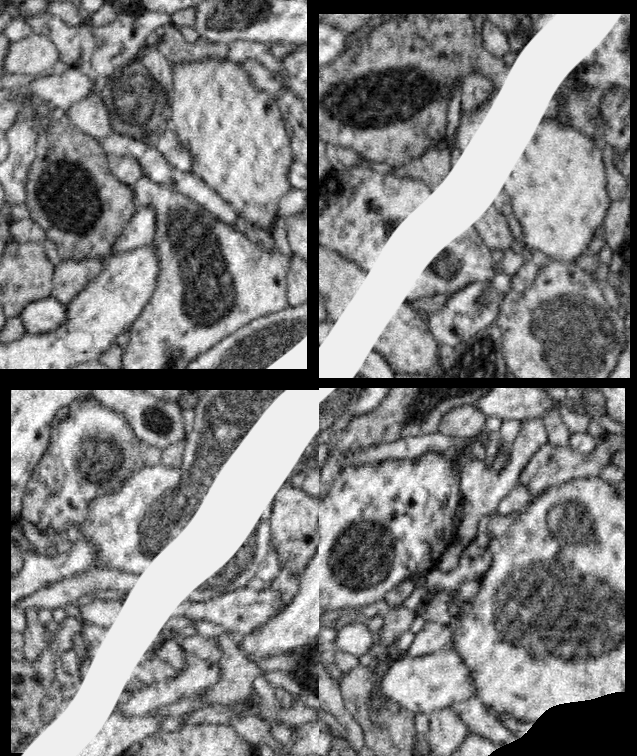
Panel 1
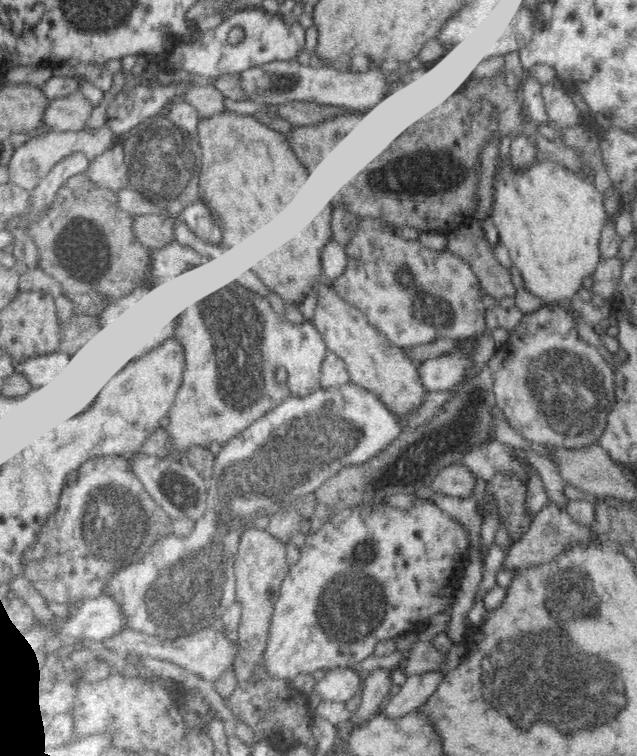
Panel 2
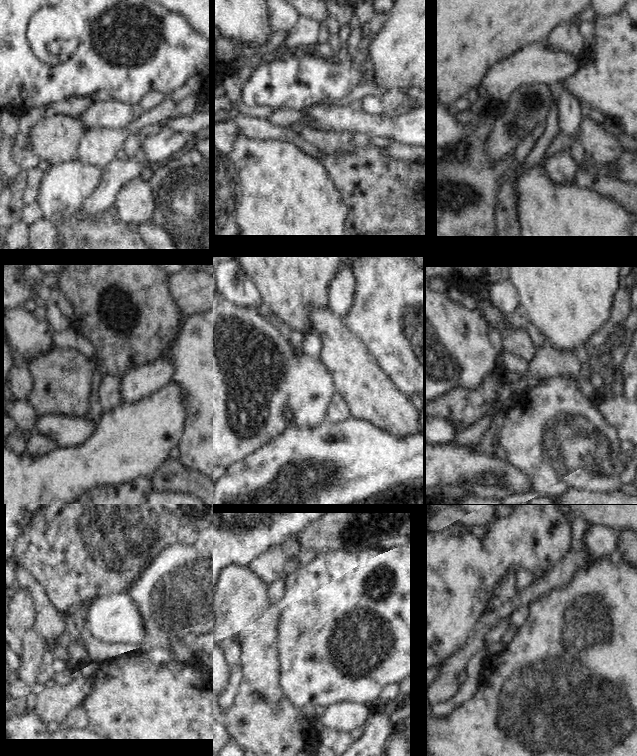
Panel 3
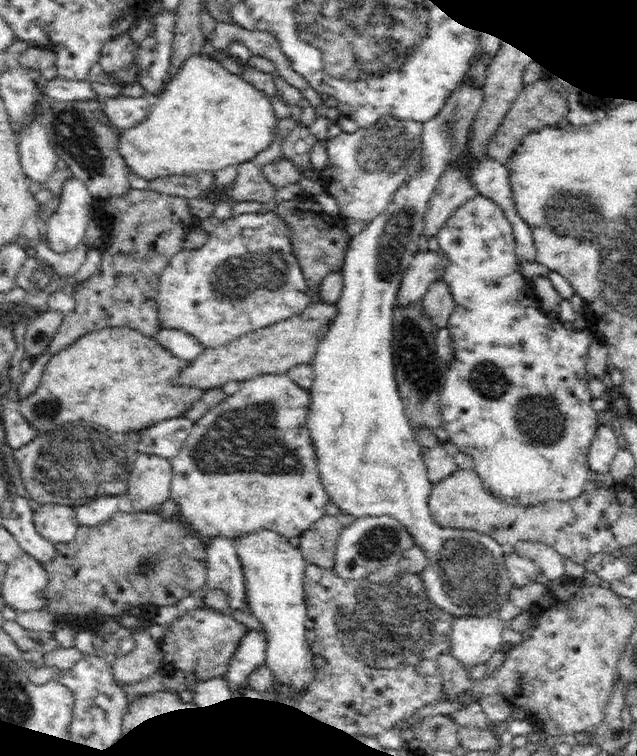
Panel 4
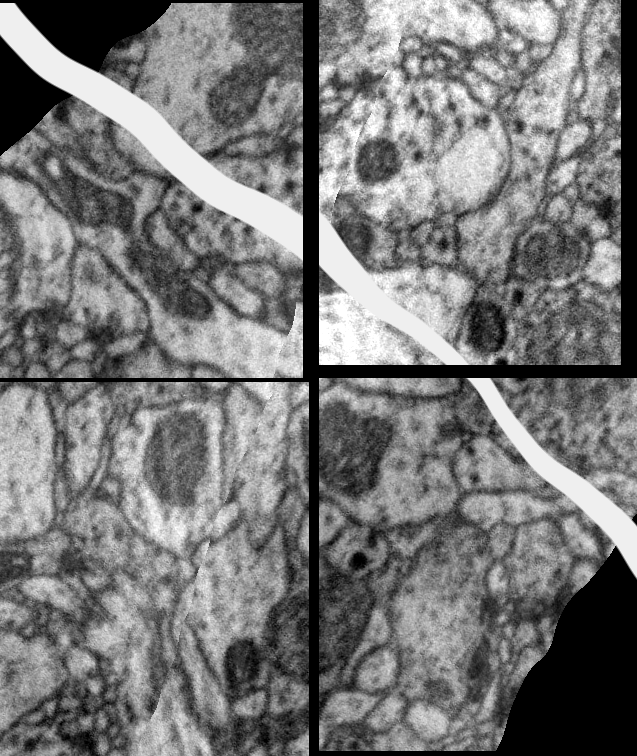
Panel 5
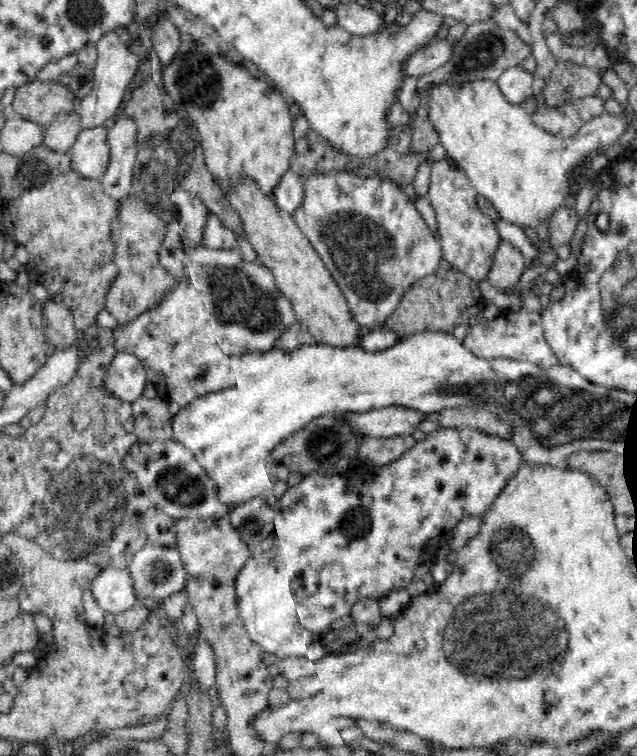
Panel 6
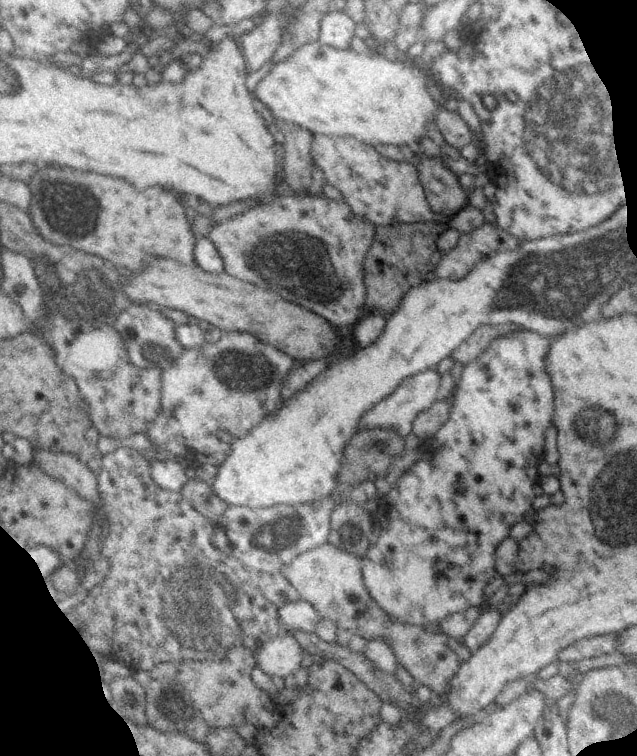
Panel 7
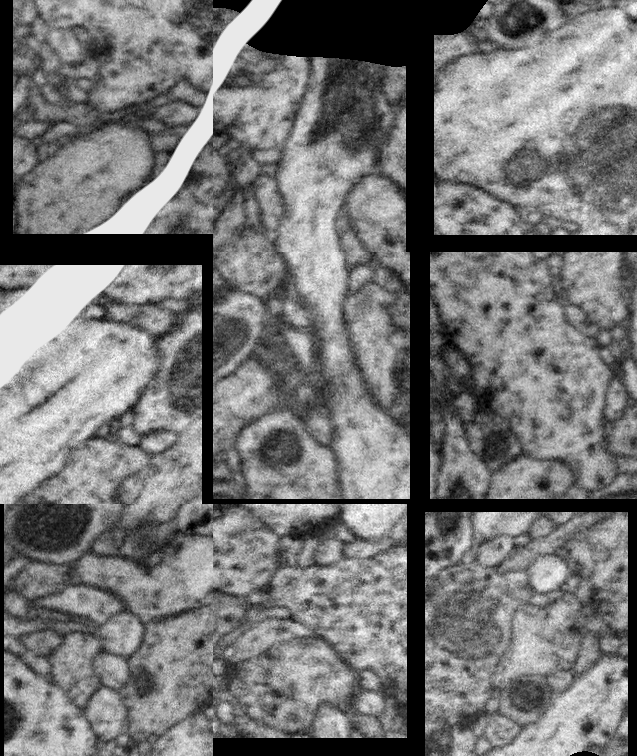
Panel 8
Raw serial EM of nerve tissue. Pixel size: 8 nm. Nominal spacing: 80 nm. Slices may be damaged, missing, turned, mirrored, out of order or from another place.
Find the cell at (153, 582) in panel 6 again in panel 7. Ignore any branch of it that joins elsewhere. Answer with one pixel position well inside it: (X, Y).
(298, 616)

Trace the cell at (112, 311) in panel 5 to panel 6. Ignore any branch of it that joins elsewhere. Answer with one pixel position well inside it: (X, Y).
(516, 335)

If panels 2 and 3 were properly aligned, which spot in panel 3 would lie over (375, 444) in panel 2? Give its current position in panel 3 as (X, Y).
(379, 484)

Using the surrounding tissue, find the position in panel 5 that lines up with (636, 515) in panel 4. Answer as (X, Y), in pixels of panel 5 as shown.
(545, 77)

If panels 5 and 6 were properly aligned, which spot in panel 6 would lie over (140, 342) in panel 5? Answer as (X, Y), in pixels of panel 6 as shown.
(462, 331)

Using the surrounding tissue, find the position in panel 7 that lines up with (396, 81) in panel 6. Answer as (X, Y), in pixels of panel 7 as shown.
(241, 102)

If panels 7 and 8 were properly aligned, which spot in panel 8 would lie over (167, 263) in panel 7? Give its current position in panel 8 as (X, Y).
(144, 474)

